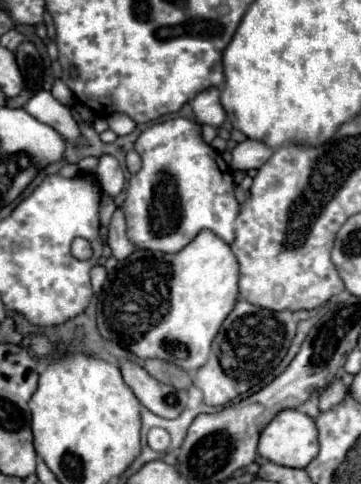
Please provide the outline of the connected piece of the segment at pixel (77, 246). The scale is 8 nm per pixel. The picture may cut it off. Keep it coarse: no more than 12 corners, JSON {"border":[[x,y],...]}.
{"border":[[76,238],[71,245],[71,254],[80,260],[91,258],[90,243]]}

